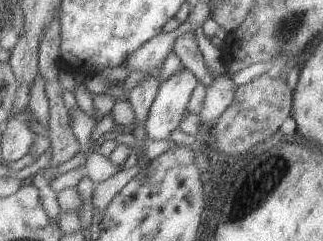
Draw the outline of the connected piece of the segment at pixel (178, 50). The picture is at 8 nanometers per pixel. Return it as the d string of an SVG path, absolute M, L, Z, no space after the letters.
M194 31L178 37L178 40L174 43L174 48L174 52L182 61L185 69L192 71L199 82L208 87L215 81L216 78L209 73L206 66L197 34Z

